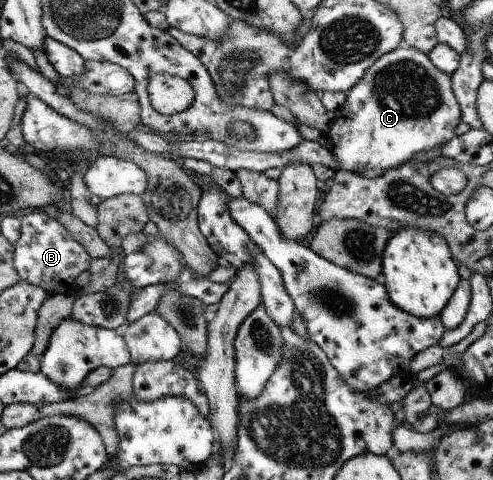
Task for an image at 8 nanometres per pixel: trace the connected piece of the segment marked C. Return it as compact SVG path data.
M411 46L406 49L397 47L395 50L383 54L383 56L381 56L381 58L379 58L379 60L377 60L369 70L367 70L363 75L363 78L361 78L361 80L359 80L351 90L348 90L347 98L345 102L343 102L343 106L339 106L335 113L336 115L331 123L331 128L325 133L329 143L329 150L335 158L339 160L337 164L339 164L340 170L352 173L357 172L357 175L365 176L373 176L373 174L384 173L389 169L400 167L401 165L404 165L405 162L409 162L413 156L417 156L419 152L427 152L427 150L433 150L433 148L441 148L447 140L454 138L456 135L455 128L457 128L457 124L460 123L461 118L459 102L457 102L457 99L453 94L453 88L451 88L451 77L448 74L441 72L441 70L431 62L428 55Z

